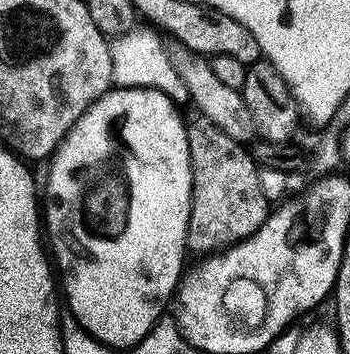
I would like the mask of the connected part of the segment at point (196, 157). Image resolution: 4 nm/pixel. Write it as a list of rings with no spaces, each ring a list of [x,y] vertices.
[[[195,117],[195,120],[190,120],[187,129],[187,140],[189,141],[189,157],[191,158],[191,208],[189,209],[189,225],[187,226],[187,251],[191,253],[196,251],[196,256],[203,257],[208,253],[215,253],[220,249],[226,249],[231,244],[239,242],[240,239],[248,239],[267,219],[269,201],[265,197],[265,193],[261,193],[260,166],[255,162],[250,150],[244,144],[233,141],[233,137],[229,137],[229,133],[221,133],[221,129],[217,129],[217,125],[213,125],[209,120],[202,117]]]

